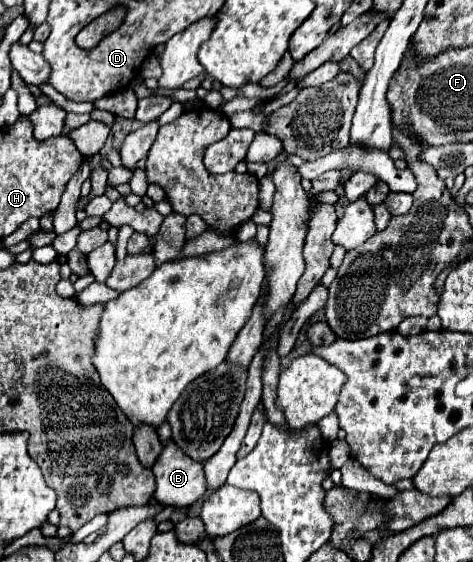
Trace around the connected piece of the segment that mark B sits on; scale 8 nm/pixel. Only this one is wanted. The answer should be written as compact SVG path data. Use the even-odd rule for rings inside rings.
M173 440L163 444L163 450L153 466L153 474L157 480L155 498L161 504L191 506L207 492L203 462L187 458Z

